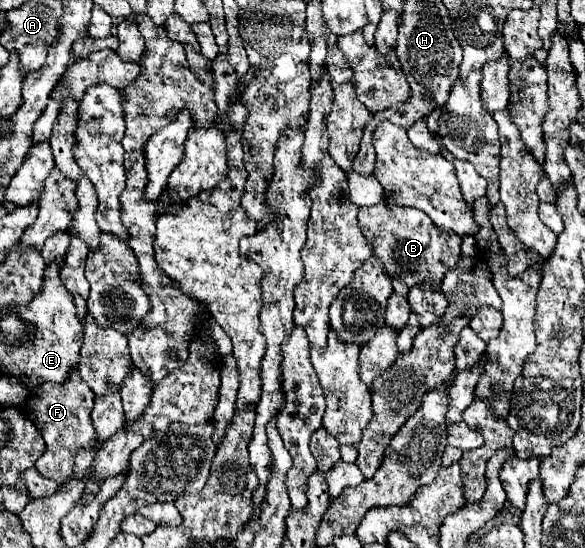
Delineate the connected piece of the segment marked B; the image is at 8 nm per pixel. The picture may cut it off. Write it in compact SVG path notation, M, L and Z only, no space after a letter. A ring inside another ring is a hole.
M377 203L371 207L361 207L359 227L369 245L373 245L373 255L383 261L385 273L391 279L413 285L431 285L433 289L441 287L443 275L457 265L461 259L461 237L445 231L437 231L433 221L417 209L397 207L393 203Z

